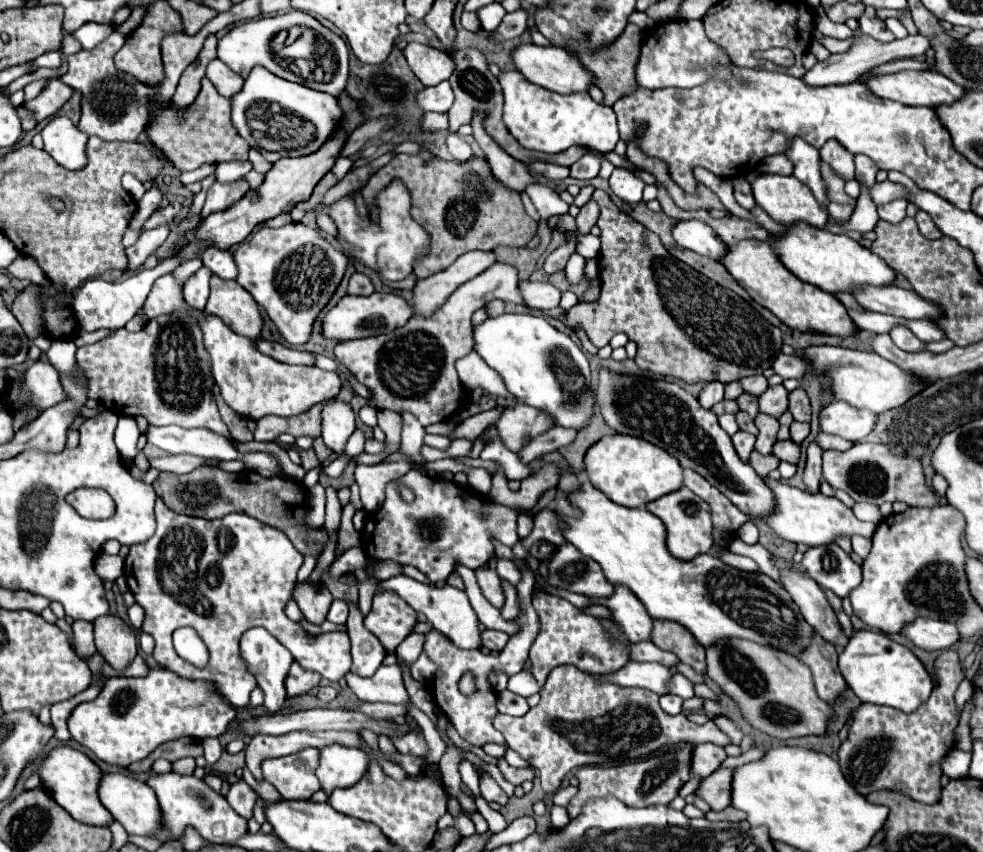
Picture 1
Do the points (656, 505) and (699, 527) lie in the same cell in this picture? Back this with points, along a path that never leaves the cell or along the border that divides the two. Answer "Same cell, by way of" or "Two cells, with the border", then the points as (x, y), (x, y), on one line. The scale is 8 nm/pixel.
Same cell, by way of (679, 515)

